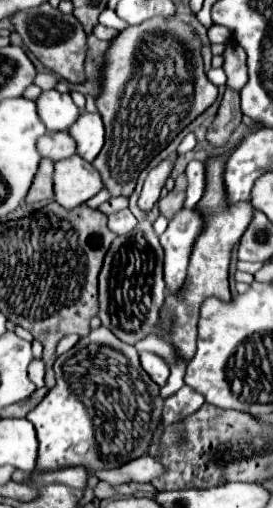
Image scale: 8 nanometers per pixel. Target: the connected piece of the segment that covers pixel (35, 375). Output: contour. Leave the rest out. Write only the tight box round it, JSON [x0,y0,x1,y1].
[29,359,45,387]

